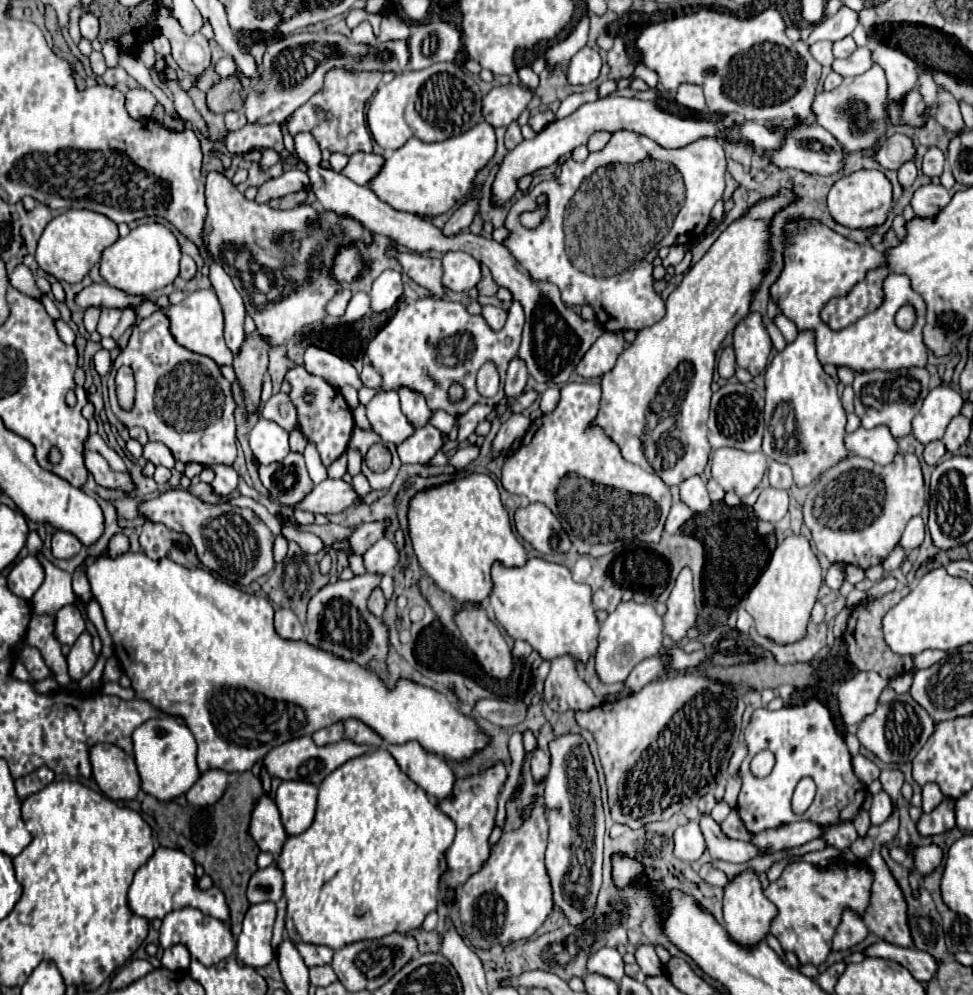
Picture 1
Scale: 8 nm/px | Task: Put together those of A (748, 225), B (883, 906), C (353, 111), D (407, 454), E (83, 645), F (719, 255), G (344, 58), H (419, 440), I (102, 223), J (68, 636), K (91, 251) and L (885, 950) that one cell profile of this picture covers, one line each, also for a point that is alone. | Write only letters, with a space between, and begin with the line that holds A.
A F
B
C
D H
E
G
I K
J
L

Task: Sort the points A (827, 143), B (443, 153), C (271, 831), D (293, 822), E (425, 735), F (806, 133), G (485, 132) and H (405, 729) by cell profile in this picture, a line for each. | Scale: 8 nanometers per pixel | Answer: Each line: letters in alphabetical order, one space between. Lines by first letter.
A F
B G
C
D
E H

